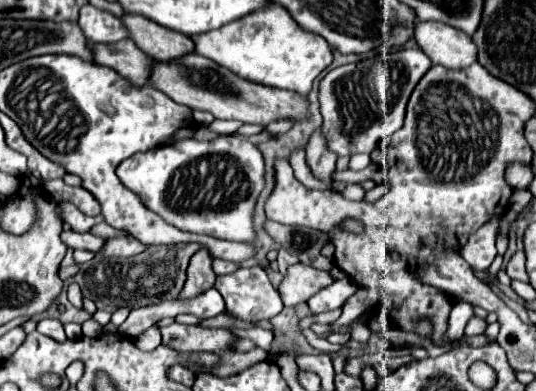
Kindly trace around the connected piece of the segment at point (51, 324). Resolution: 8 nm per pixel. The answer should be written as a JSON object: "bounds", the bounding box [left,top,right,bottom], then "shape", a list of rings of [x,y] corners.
{"bounds":[37,318,67,342],"shape":[[[45,318],[45,320],[41,320],[39,326],[37,326],[37,330],[39,330],[41,334],[53,338],[53,340],[59,340],[59,342],[63,342],[63,340],[67,338],[61,320],[55,320],[55,318]]]}

